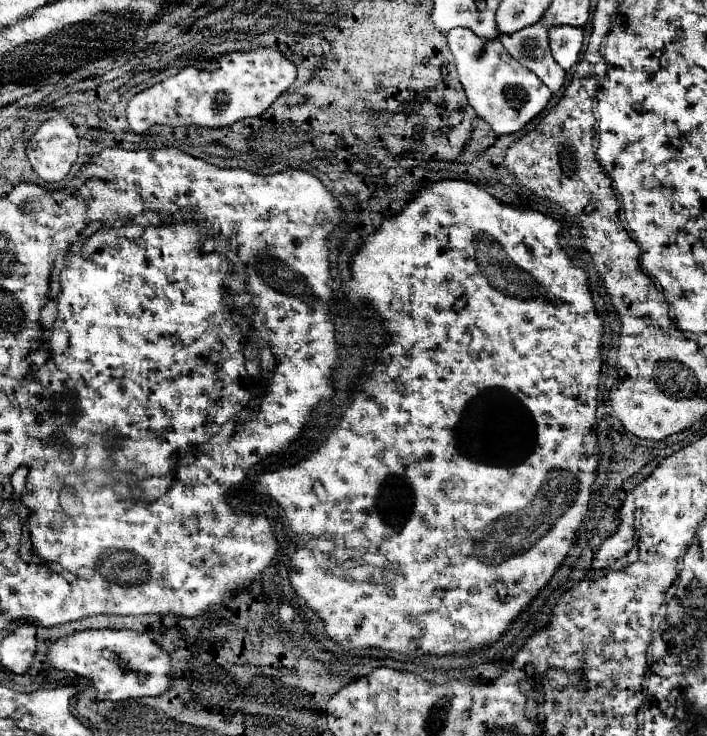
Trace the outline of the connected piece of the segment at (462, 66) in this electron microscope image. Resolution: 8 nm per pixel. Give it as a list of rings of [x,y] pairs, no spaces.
[[[454,28],[446,36],[450,52],[456,58],[458,78],[464,86],[468,104],[476,110],[480,118],[484,118],[492,126],[496,134],[520,132],[534,116],[544,110],[552,92],[544,86],[544,82],[538,82],[538,78],[542,80],[542,64],[534,64],[534,68],[524,68],[504,50],[498,40],[482,42],[482,38],[466,28]]]

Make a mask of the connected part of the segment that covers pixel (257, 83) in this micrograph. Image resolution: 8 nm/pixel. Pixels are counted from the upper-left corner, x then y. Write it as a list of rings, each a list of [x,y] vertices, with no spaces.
[[[258,46],[244,52],[226,52],[218,58],[218,68],[200,70],[186,66],[176,76],[166,78],[138,92],[126,106],[126,118],[132,132],[146,132],[154,124],[168,126],[208,126],[224,128],[242,118],[262,114],[296,80],[296,66],[276,48]]]

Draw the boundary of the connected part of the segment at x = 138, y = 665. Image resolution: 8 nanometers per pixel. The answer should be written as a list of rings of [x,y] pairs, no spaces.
[[[82,630],[50,644],[48,662],[56,670],[70,670],[88,678],[96,688],[96,700],[128,700],[158,696],[170,686],[170,658],[148,634],[134,630]]]

